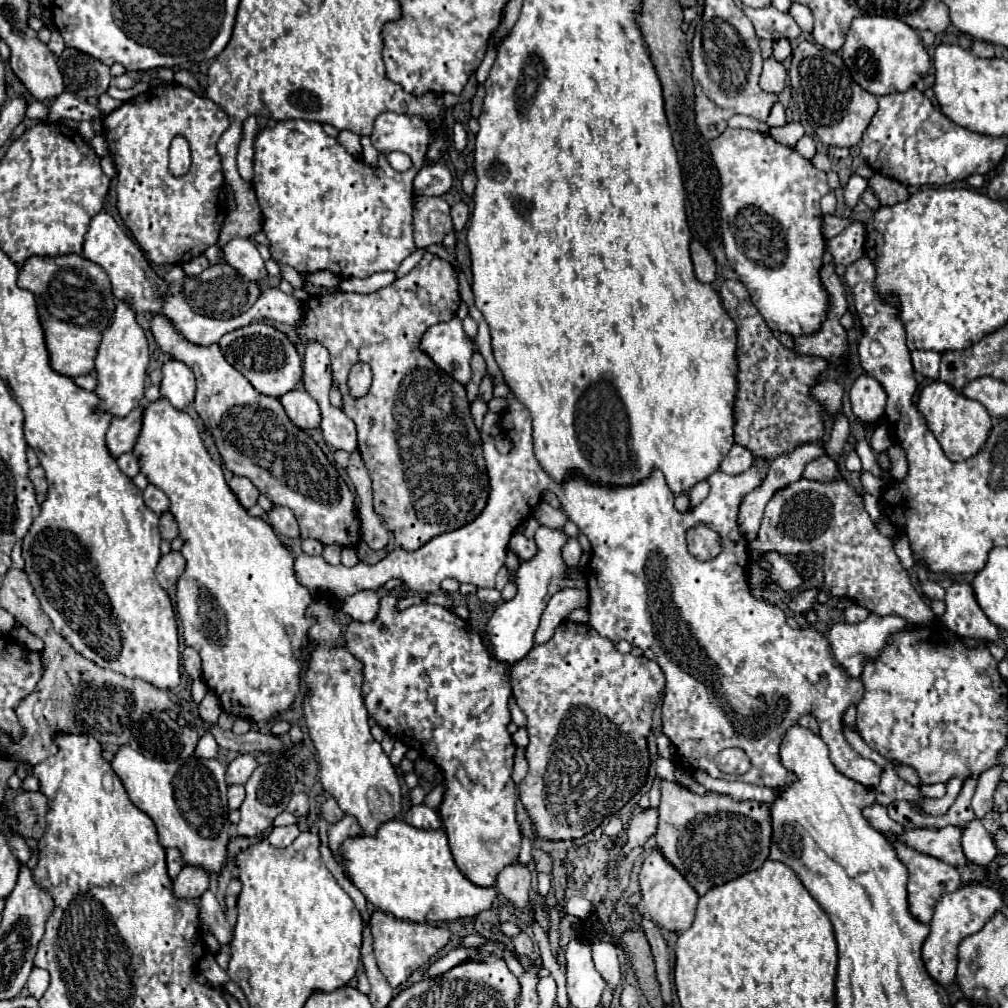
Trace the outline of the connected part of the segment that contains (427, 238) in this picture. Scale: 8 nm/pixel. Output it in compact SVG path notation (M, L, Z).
M415 196L413 200L413 234L415 234L415 244L417 248L429 248L431 244L441 244L443 238L453 232L453 222L451 222L451 208L443 198L435 196Z

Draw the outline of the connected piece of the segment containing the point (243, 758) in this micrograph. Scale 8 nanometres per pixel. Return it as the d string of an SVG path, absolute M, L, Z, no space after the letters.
M241 754L237 756L229 766L227 766L227 784L245 784L251 776L251 772L257 768L257 760L251 754Z

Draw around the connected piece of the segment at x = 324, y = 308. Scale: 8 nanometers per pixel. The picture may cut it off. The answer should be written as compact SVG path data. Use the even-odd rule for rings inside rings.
M425 252L421 262L407 276L385 288L379 288L377 292L347 294L337 290L311 296L303 306L305 318L297 326L297 332L303 340L319 340L331 354L333 382L339 386L345 400L343 412L347 412L347 416L357 426L359 452L367 464L367 470L371 472L373 508L383 518L387 528L393 532L395 542L403 550L417 550L429 542L431 536L439 536L475 520L475 516L483 510L483 504L487 504L489 482L481 452L481 434L473 424L465 386L435 366L435 362L419 350L423 332L433 324L451 320L459 308L459 302L461 298L453 266L445 258ZM357 360L369 362L373 370L371 388L361 398L353 398L347 388L351 364Z

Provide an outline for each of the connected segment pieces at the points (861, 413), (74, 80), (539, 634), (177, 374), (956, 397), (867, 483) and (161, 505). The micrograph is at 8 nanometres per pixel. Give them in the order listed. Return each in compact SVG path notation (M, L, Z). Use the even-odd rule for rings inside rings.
M863 374L853 382L851 388L851 406L853 406L853 414L863 420L863 422L877 422L885 416L885 400L887 394L883 392L883 386Z
M65 48L63 54L57 58L59 70L63 74L65 82L65 92L87 100L93 96L101 96L109 88L109 66L103 62L75 50L75 48Z
M563 588L563 590L559 590L549 600L549 604L547 604L543 616L541 616L541 622L539 622L539 628L535 632L533 642L535 644L547 642L553 636L555 628L565 618L569 618L567 614L571 614L577 608L585 608L585 606L587 606L587 590L585 588L581 588L581 590L577 590L577 588Z
M167 360L161 366L163 380L159 384L161 396L167 398L175 408L185 410L195 398L195 376L191 368L179 360Z
M931 382L927 384L921 392L919 392L919 402L917 408L921 412L921 416L927 422L927 428L935 434L935 438L939 440L945 456L949 460L967 460L971 456L975 456L981 446L987 440L987 434L991 430L991 418L987 414L987 410L983 408L983 404L979 404L977 400L971 400L967 396L963 396L959 390L955 390L951 384L947 382Z
M861 472L861 484L863 484L863 490L869 492L869 494L873 494L873 496L881 496L883 486L885 486L879 478L871 476L869 472Z
M147 484L145 492L143 492L143 498L145 498L145 504L147 504L157 516L161 516L163 512L169 510L169 498L167 498L155 484Z

